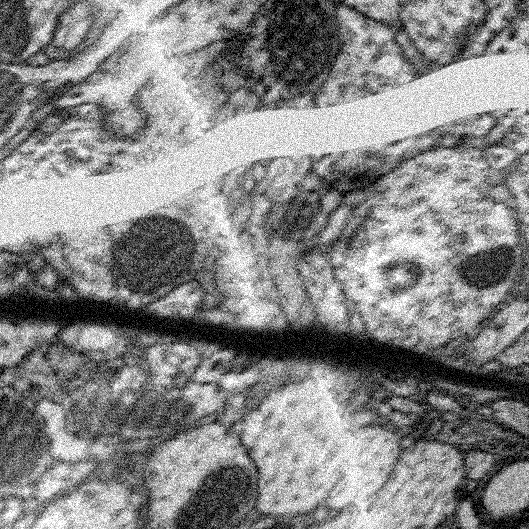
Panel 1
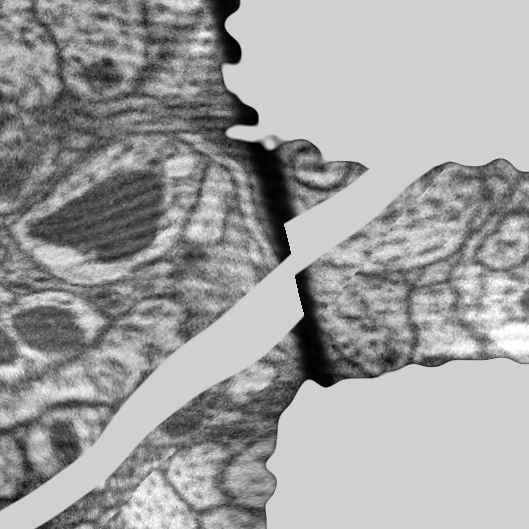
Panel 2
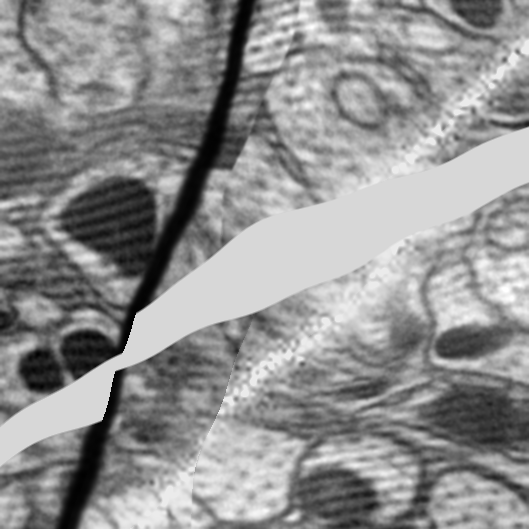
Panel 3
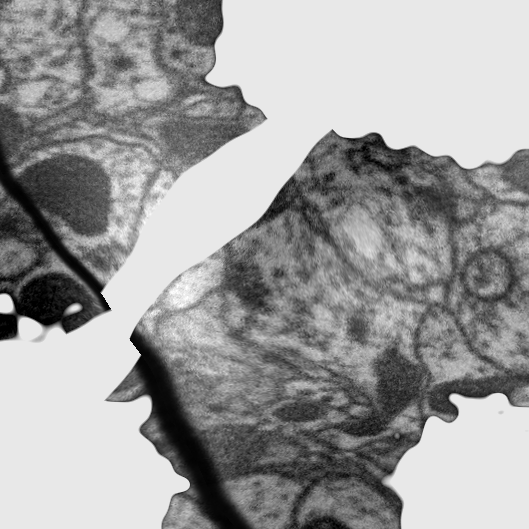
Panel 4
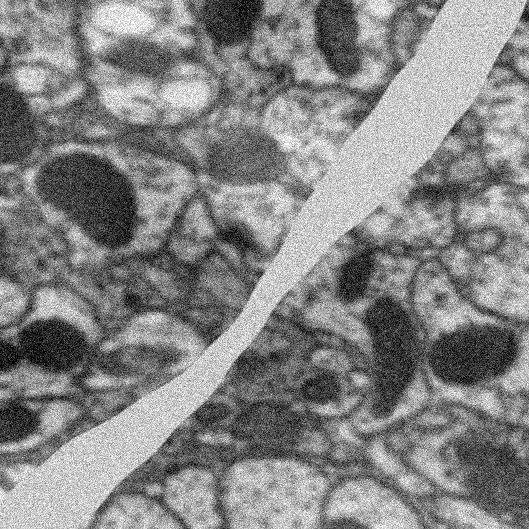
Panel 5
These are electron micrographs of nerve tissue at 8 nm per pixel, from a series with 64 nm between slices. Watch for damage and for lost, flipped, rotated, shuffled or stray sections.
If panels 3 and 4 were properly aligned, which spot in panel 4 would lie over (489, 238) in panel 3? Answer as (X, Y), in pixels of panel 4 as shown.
(469, 291)

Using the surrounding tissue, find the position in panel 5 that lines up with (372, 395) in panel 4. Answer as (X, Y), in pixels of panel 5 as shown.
(375, 359)

